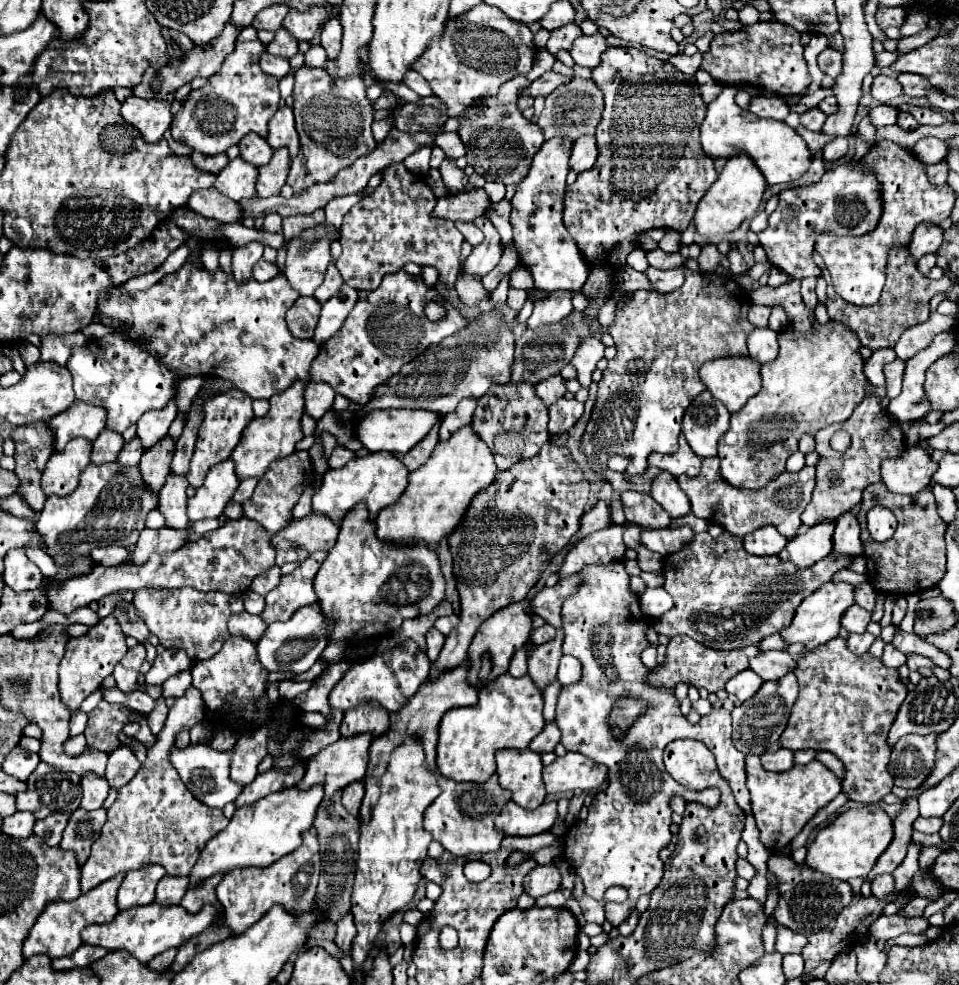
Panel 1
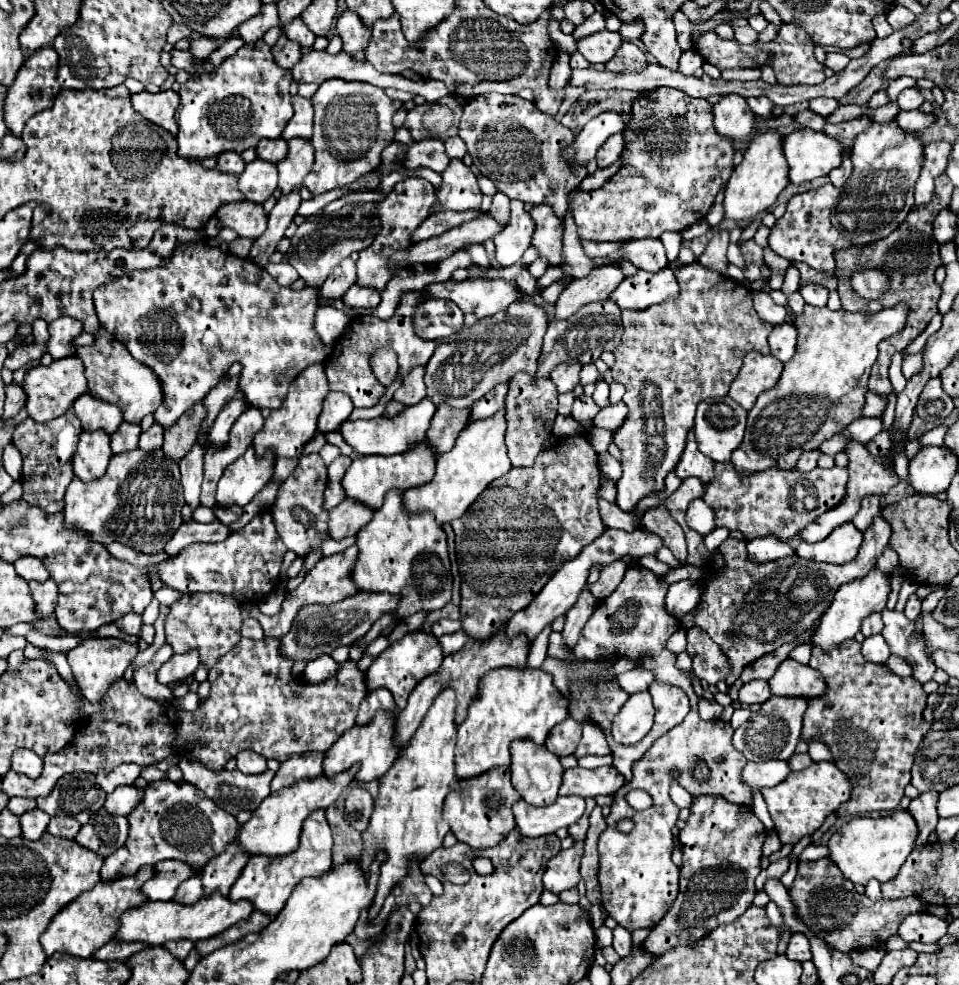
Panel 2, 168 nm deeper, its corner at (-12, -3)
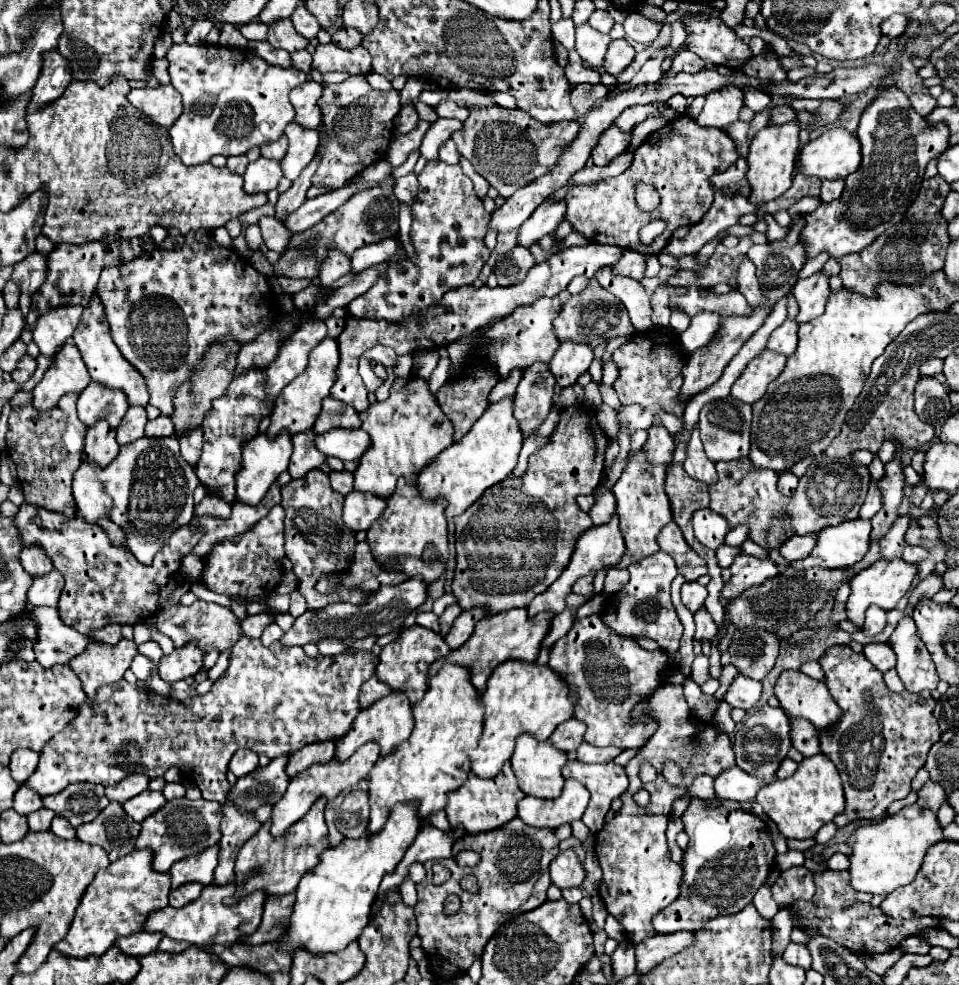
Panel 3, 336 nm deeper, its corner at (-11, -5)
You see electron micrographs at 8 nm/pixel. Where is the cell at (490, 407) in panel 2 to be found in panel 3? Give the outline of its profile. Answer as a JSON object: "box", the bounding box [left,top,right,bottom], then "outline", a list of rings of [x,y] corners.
{"box":[490,369,522,403],"outline":[[[514,369],[508,377],[500,379],[496,383],[496,387],[492,389],[492,393],[490,393],[490,403],[496,403],[496,401],[500,401],[500,399],[504,399],[508,395],[514,395],[516,385],[520,383],[520,377],[522,377],[522,369]]]}

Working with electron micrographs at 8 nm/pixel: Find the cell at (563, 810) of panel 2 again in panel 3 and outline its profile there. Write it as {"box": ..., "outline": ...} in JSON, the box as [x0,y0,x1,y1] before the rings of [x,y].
{"box":[518,779,590,827],"outline":[[[570,779],[564,783],[562,795],[554,799],[536,799],[526,795],[518,805],[518,817],[532,827],[560,827],[582,819],[590,793],[584,785]]]}

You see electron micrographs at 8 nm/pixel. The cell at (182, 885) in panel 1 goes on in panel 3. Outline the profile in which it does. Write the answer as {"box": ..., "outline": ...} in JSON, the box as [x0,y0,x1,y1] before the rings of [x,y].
{"box":[170,883,202,907],"outline":[[[184,883],[184,885],[180,885],[180,887],[170,891],[170,905],[172,907],[184,907],[190,901],[198,899],[200,891],[202,891],[200,883]]]}

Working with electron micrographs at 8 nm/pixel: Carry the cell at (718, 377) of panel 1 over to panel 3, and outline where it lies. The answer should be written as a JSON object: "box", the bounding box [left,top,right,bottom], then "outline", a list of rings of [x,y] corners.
{"box":[732,349,786,403],"outline":[[[764,349],[760,355],[756,355],[744,369],[744,373],[736,379],[732,385],[732,397],[744,403],[758,401],[768,385],[776,379],[776,375],[784,369],[786,357],[782,353],[774,353],[770,349]]]}

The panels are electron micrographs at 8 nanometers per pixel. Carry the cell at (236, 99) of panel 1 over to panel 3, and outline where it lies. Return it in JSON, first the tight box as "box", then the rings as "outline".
{"box":[166,43,308,165],"outline":[[[210,43],[172,45],[166,53],[166,59],[170,63],[172,85],[180,91],[184,99],[182,115],[168,129],[174,153],[182,159],[184,165],[200,165],[210,161],[214,155],[242,155],[250,147],[276,141],[284,133],[286,125],[294,121],[294,109],[288,99],[290,89],[302,85],[308,79],[306,73],[294,67],[268,65],[264,59],[248,55],[248,49],[226,49],[222,45]]]}

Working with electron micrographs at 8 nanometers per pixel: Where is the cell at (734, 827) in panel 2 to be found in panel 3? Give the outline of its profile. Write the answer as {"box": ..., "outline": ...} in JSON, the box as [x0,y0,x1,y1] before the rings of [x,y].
{"box":[652,799,776,933],"outline":[[[692,799],[688,811],[682,815],[682,823],[684,823],[684,831],[690,837],[690,845],[684,853],[684,863],[682,863],[684,885],[682,885],[680,897],[652,919],[654,929],[658,933],[676,933],[682,929],[698,931],[712,917],[732,915],[732,913],[742,911],[748,903],[752,903],[754,893],[760,889],[760,885],[768,877],[772,869],[770,855],[776,855],[776,849],[774,851],[748,851],[748,845],[770,845],[770,833],[764,821],[758,819],[754,813],[746,813],[740,809],[726,809],[726,807],[706,809],[702,805],[702,799]]]}

